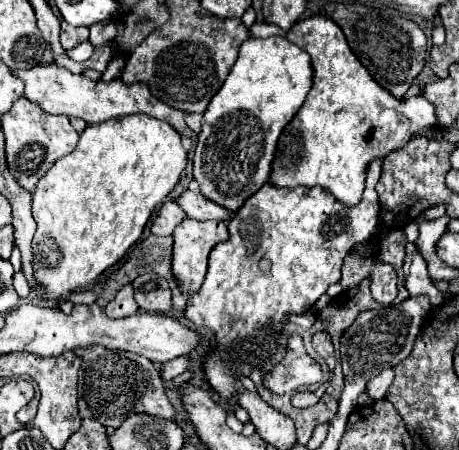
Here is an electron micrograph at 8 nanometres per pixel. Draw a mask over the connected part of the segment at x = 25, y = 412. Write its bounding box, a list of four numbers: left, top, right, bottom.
[17,381,40,424]

